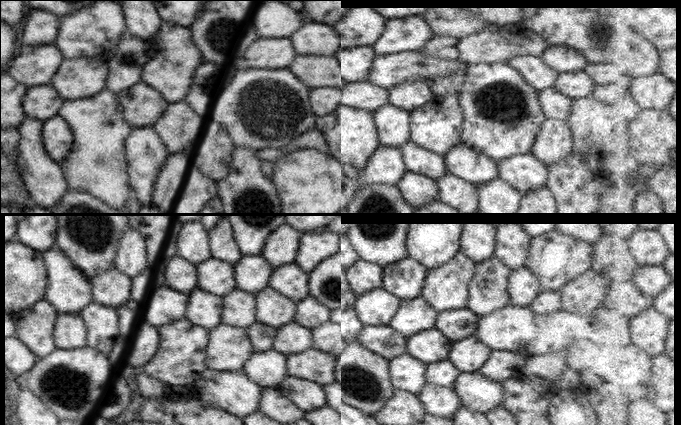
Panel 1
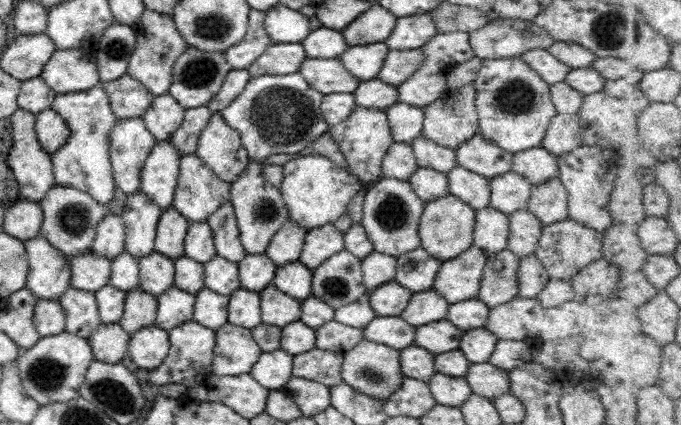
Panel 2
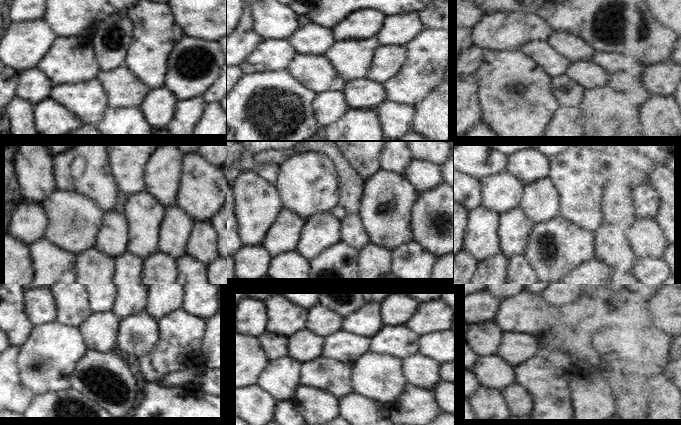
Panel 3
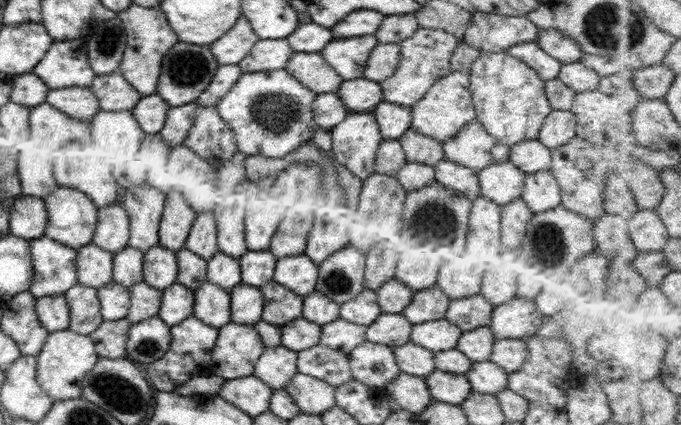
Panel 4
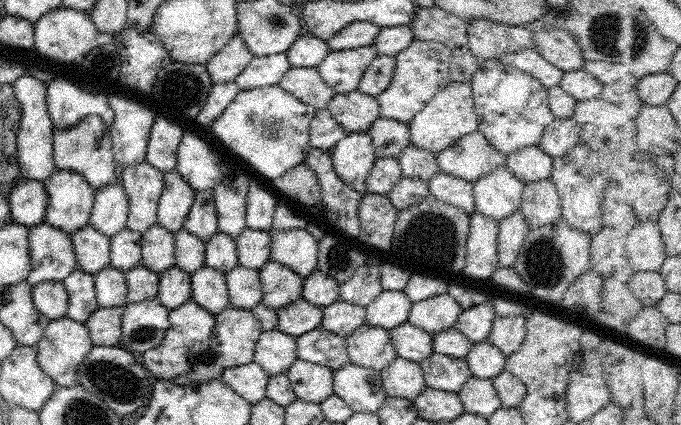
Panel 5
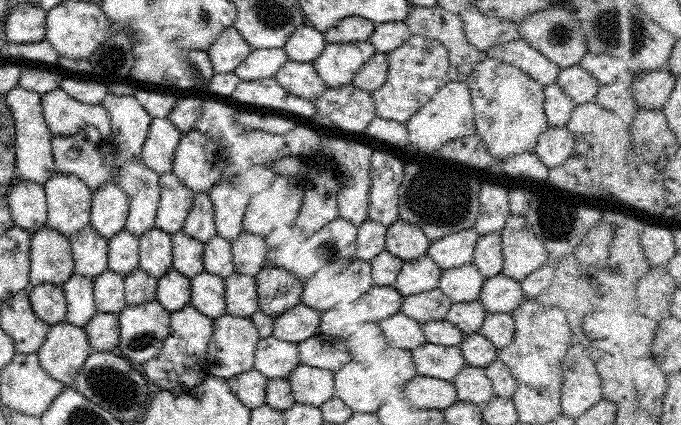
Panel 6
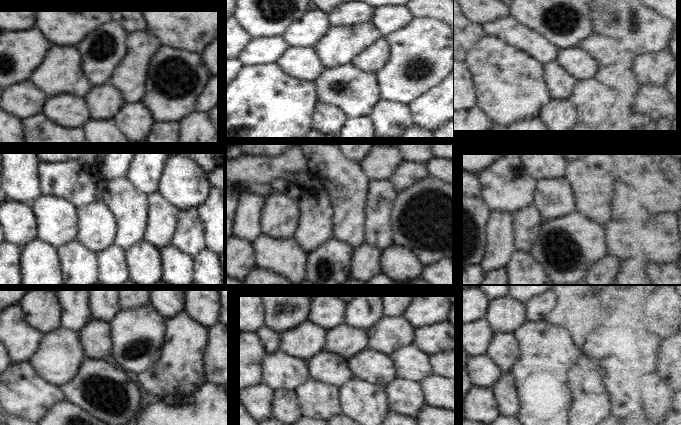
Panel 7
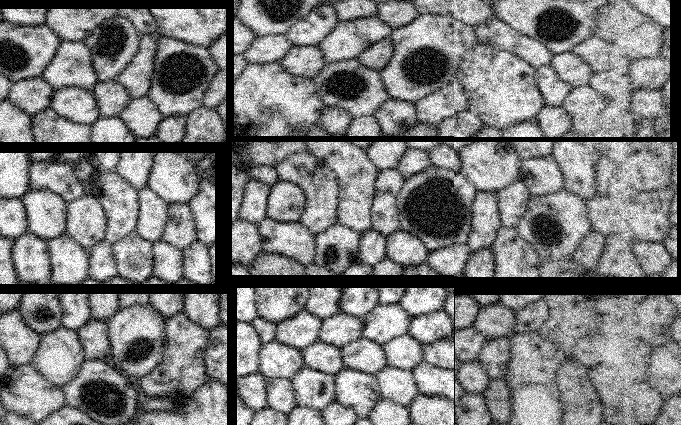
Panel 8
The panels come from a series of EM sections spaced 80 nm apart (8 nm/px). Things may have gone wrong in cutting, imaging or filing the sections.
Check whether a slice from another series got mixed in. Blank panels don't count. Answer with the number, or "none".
none

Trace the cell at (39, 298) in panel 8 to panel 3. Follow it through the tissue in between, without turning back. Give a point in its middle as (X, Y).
(38, 306)

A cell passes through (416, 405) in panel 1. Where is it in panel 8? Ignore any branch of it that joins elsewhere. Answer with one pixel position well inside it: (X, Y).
(397, 386)

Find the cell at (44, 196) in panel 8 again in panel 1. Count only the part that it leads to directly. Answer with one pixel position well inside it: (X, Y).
(88, 234)

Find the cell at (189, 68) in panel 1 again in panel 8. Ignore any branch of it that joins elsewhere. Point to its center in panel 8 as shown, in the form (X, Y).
(136, 78)

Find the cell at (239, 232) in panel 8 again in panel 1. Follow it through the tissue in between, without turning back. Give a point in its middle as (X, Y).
(253, 273)

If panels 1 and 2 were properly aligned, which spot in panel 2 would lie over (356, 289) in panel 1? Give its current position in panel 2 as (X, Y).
(372, 282)

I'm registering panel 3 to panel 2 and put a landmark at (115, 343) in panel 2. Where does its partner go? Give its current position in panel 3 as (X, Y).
(107, 334)

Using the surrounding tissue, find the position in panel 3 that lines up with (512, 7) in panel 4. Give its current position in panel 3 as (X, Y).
(520, 3)

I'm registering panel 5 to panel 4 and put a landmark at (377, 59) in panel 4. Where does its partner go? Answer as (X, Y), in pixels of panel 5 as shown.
(377, 74)

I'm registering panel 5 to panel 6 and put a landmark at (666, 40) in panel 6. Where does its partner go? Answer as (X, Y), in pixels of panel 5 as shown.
(668, 46)

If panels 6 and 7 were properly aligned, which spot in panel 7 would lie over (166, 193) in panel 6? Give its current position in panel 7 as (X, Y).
(155, 214)

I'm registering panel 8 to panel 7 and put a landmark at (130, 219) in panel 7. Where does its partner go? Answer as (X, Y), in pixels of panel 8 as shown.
(122, 218)

